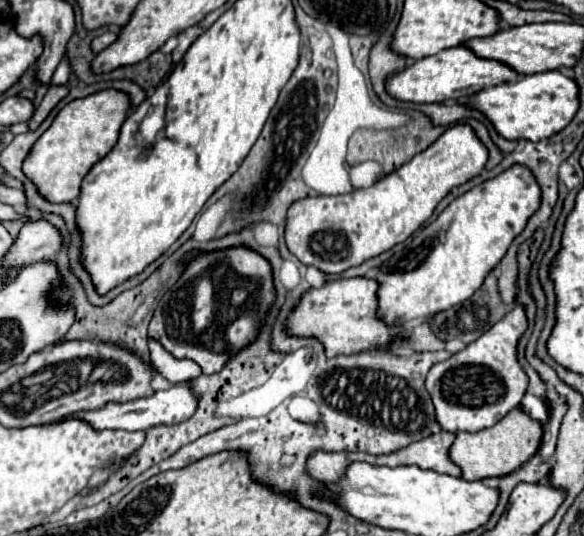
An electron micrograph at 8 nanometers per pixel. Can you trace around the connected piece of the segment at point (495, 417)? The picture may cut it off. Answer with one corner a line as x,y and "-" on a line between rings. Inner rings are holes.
518,303
510,313
506,313
492,329
488,329
480,339
466,345
450,359
436,363
428,377
426,389
436,407
436,419
444,431
480,431
496,425
506,417
508,411
520,405
528,375
518,361
518,341
528,329
526,307
-
476,371
480,371
480,381
476,385

